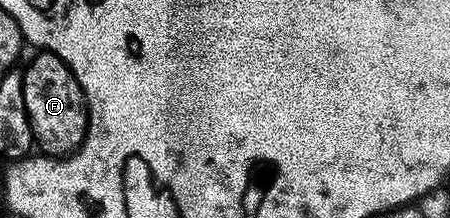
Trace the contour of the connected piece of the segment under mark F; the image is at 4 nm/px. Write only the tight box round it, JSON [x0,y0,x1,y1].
[21,51,86,159]

